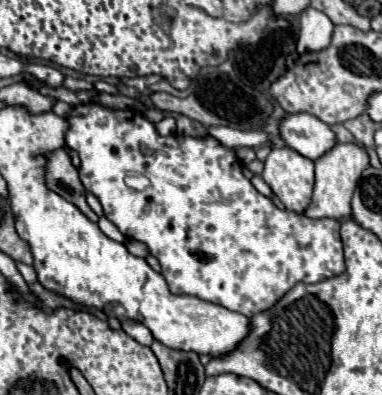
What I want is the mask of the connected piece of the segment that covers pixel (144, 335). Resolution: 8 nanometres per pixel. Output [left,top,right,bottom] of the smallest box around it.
[123,324,153,346]

